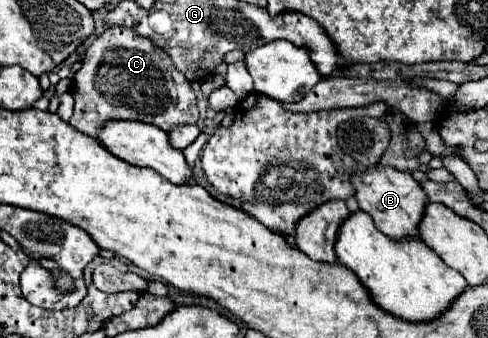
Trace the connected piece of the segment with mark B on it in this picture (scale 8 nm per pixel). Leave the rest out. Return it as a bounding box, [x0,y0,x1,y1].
[351,165,427,239]

